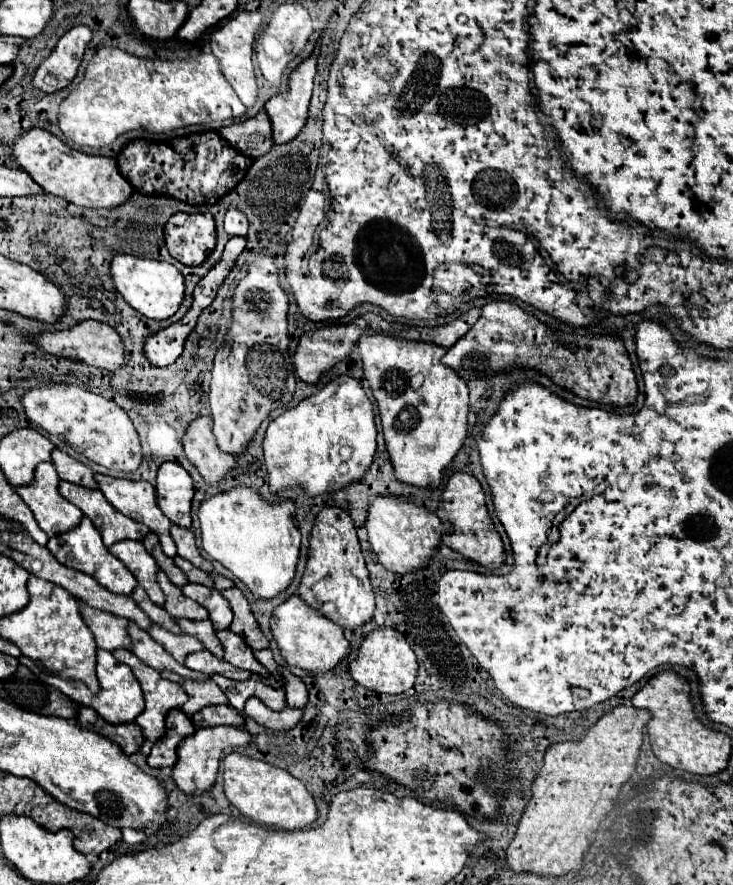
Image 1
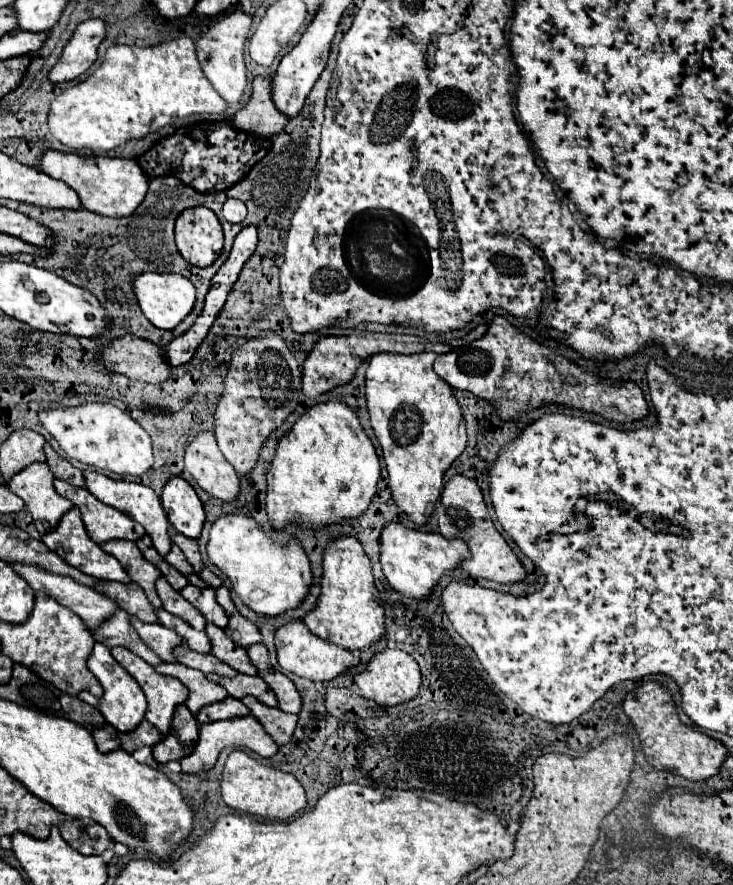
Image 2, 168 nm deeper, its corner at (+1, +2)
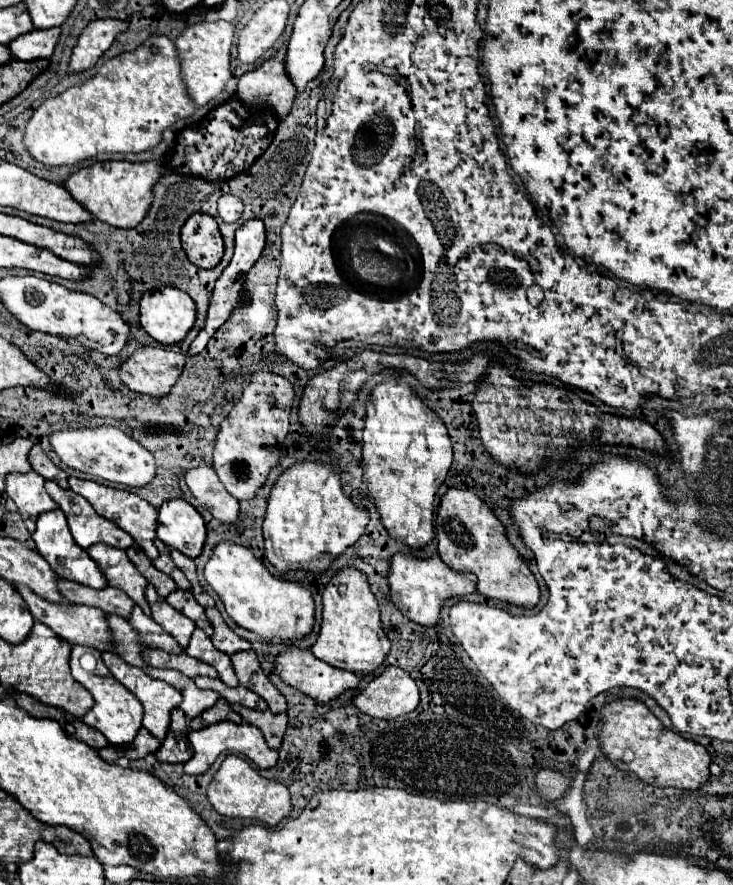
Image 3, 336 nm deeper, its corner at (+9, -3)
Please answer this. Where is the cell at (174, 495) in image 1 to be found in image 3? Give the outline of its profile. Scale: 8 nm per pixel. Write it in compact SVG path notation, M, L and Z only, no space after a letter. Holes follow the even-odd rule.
M170 500L160 508L158 538L188 558L198 558L206 542L206 526L192 504L186 500Z

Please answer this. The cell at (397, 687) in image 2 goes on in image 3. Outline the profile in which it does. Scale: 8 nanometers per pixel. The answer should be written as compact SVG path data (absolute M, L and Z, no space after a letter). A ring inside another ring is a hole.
M390 666L374 678L362 694L354 696L354 704L372 718L392 720L414 712L420 704L420 692L406 670Z

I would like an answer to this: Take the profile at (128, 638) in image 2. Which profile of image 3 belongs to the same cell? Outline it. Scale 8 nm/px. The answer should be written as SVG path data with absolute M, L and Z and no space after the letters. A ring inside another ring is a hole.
M16 584L14 588L26 600L36 622L46 624L60 638L68 640L70 644L84 644L84 646L92 646L96 650L110 650L110 628L106 624L106 614L100 612L100 608L90 608L90 606L82 606L82 604L52 604L40 596L36 596L30 588L24 588L24 584Z

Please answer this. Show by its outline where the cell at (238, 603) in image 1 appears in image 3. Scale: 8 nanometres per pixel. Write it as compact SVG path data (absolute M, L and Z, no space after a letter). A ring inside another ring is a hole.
M208 608L206 610L206 616L210 620L210 624L214 626L214 634L212 634L212 644L224 652L224 654L234 654L234 652L240 652L240 650L250 650L252 644L242 640L240 636L236 636L224 622L224 618L220 616L220 612L216 608Z

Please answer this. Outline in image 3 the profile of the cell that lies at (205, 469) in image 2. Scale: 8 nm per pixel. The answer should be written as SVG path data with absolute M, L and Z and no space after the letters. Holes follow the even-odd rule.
M200 464L198 468L188 470L186 484L200 506L204 506L216 520L224 524L234 524L238 520L238 500L220 484L212 466Z

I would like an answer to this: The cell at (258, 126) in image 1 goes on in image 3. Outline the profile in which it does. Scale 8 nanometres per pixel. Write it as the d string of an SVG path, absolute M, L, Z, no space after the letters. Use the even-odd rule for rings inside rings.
M286 44L252 72L240 76L238 98L248 106L268 106L278 118L284 118L296 98L296 86L286 74Z

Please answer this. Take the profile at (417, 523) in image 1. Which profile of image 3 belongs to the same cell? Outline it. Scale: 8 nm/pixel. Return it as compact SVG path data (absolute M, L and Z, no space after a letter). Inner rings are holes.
M394 554L388 580L390 580L390 596L392 596L394 606L406 618L426 628L434 628L440 624L440 608L444 606L448 598L476 592L476 576L446 568L446 564L438 556L430 560L418 560L406 554Z

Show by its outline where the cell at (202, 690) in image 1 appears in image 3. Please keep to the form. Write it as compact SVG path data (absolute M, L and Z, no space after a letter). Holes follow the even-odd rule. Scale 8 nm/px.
M146 668L144 670L150 678L158 678L168 682L170 686L174 686L176 690L180 690L182 694L182 704L180 708L184 710L184 714L188 718L196 718L200 716L204 710L212 708L212 704L216 704L218 694L212 690L200 690L192 678L186 678L182 672L176 670L160 670L160 668Z

